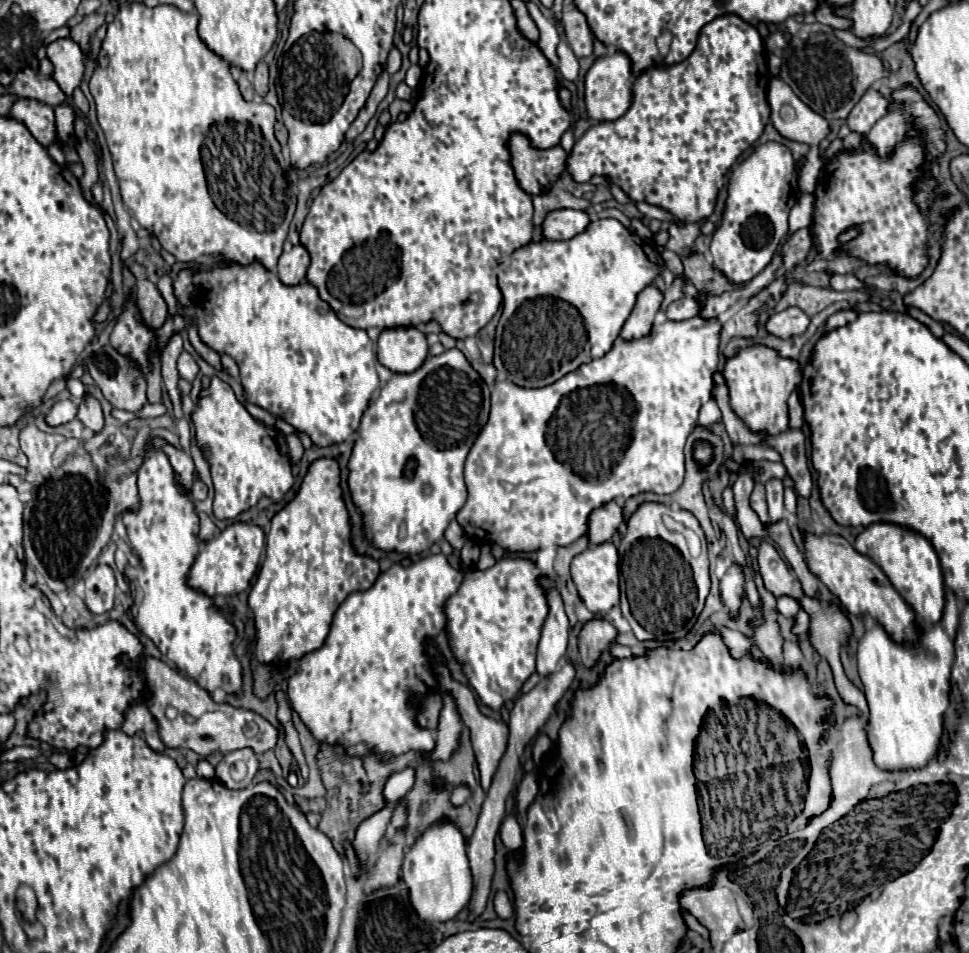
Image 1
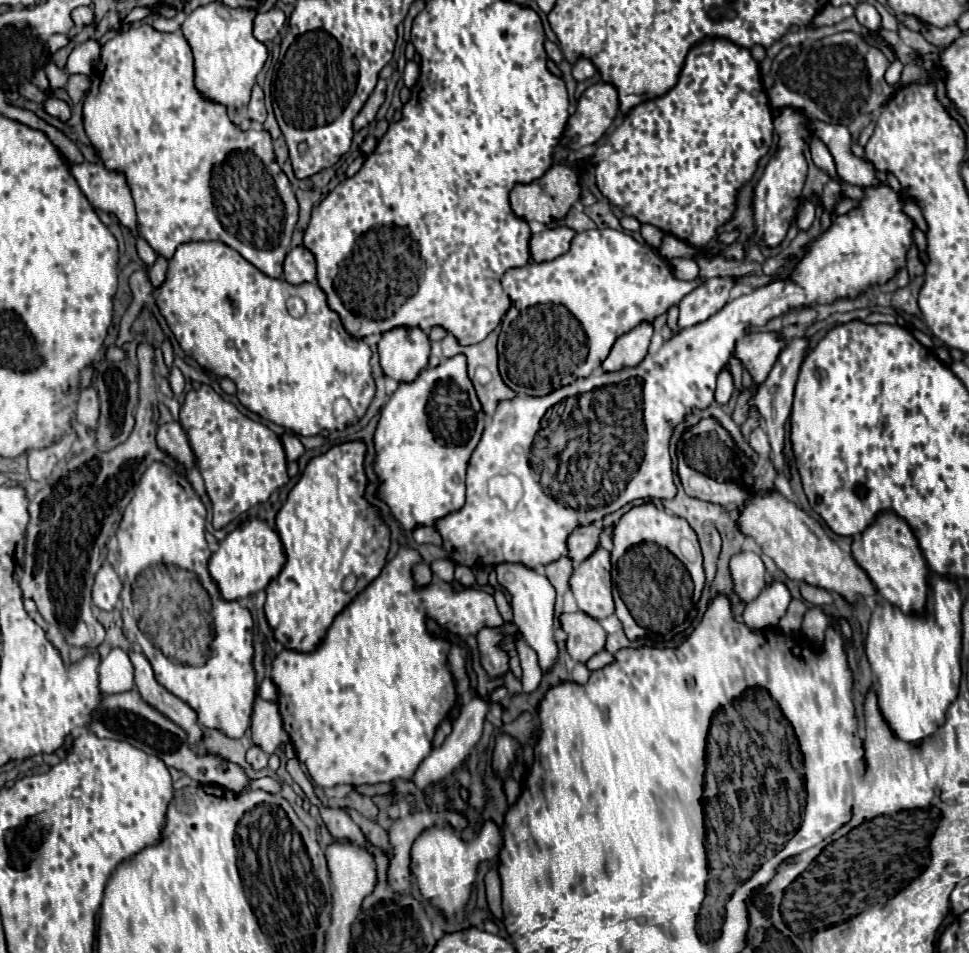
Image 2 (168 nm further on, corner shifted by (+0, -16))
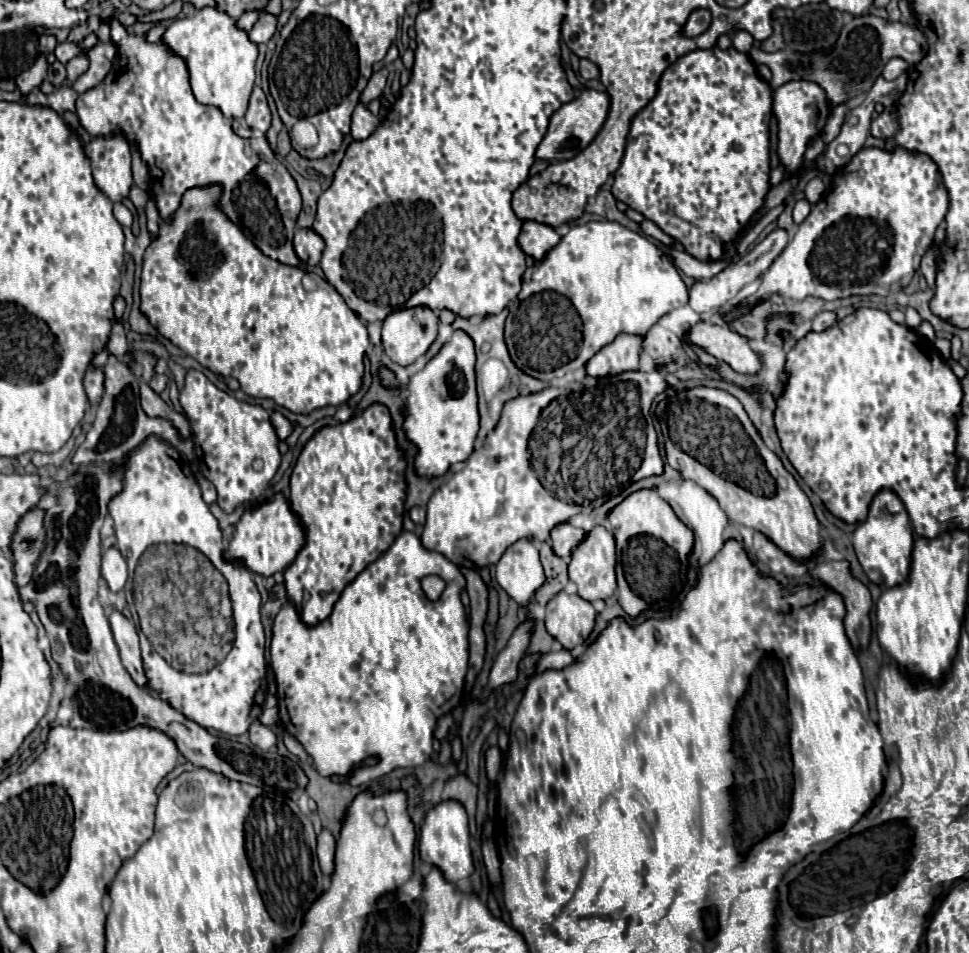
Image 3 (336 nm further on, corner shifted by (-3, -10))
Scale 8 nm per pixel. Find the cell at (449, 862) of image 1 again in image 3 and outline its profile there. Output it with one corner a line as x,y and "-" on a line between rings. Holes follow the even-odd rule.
454,800
440,802
428,812
424,826
420,830
418,852
420,852
422,862
438,868
444,874
444,878
452,884
462,878
468,878
474,872
472,854
468,846
468,816
460,802
454,802

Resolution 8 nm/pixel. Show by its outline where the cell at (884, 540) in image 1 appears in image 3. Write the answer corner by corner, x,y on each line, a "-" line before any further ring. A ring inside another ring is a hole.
882,490
874,496
868,518
856,528
852,544
866,576
882,590
900,586
908,580
912,548
914,548
914,530
902,500
892,490

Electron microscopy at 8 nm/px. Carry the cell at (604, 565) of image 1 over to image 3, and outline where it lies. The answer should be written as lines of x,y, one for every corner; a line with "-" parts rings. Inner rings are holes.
596,526
588,532
586,542
578,546
572,554
572,562
568,566
570,580
578,586
578,596
582,596
588,602
594,600
608,600
616,592
616,574
614,574
614,564
616,564
616,552
614,552
614,538
604,526

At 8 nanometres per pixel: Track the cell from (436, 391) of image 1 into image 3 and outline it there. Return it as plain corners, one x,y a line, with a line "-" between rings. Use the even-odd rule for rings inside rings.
456,330
452,340
444,344
406,386
408,400
402,430
418,450
414,456
414,472
426,480
442,478
454,464
468,460
474,452
474,440
480,430
474,360
472,338
466,332

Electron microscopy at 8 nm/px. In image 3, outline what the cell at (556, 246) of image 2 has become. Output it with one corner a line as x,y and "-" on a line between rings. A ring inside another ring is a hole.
526,220
518,242
520,242
520,248
528,256
532,256
534,260
542,260
546,256
546,252
550,252
560,242
560,238
562,236
556,232
556,228
534,222
534,220

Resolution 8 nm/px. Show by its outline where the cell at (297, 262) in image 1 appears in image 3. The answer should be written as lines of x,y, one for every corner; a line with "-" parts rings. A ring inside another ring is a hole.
300,228
294,234
294,250
304,264
316,266
320,262
320,256
322,256
324,242
318,234
314,234
312,228

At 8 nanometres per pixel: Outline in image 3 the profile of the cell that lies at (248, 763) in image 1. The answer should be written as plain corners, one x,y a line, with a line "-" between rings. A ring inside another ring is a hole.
254,722
254,724
250,726
250,742
252,742
254,746
258,746
260,750
268,752
268,750
276,744
276,734
274,734
274,730
270,730
268,726
262,726
260,722

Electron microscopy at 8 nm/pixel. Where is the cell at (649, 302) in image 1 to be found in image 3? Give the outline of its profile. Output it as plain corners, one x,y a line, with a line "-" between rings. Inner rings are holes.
618,334
614,342
604,346
590,362
586,370
590,376
610,376
626,370
636,370
640,360
644,336
638,334

